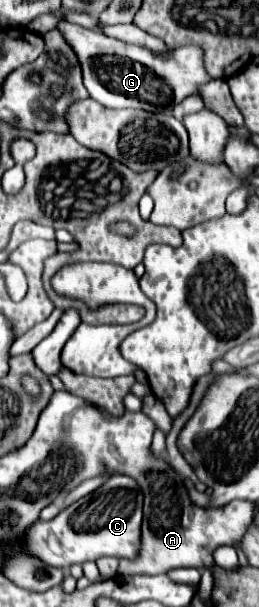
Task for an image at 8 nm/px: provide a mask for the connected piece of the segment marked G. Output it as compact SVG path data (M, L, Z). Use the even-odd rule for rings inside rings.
M60 22L58 30L74 48L82 64L86 90L106 108L140 108L154 114L172 114L176 104L188 96L200 96L200 88L212 80L204 70L204 52L198 46L180 46L172 48L168 56L158 56L78 24Z

